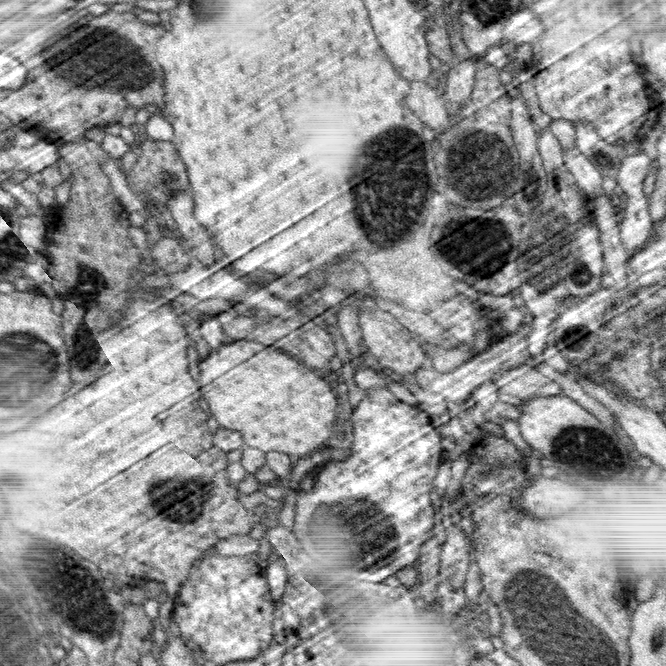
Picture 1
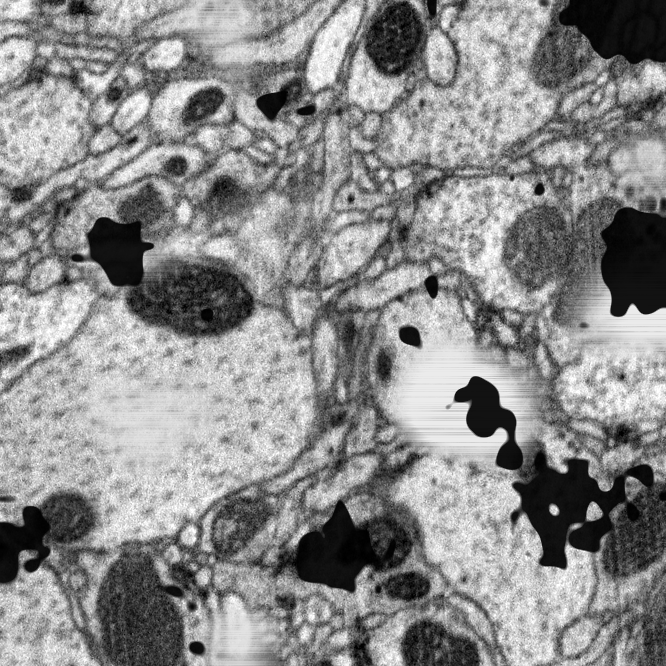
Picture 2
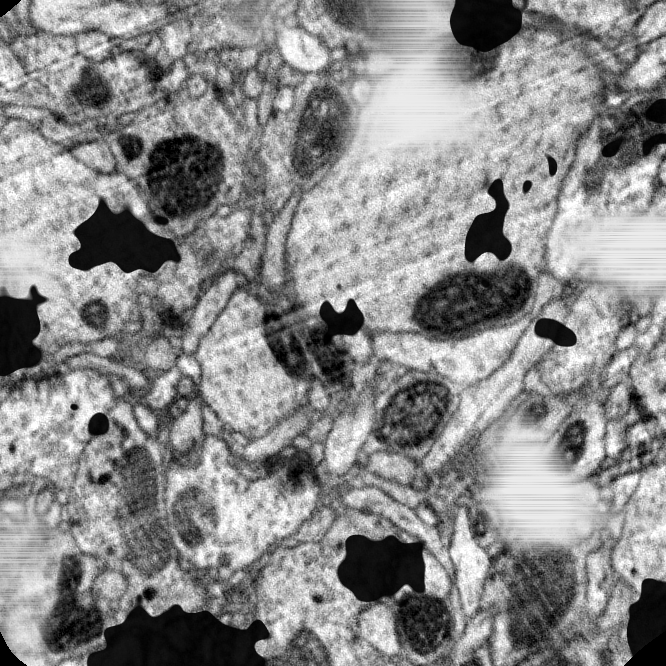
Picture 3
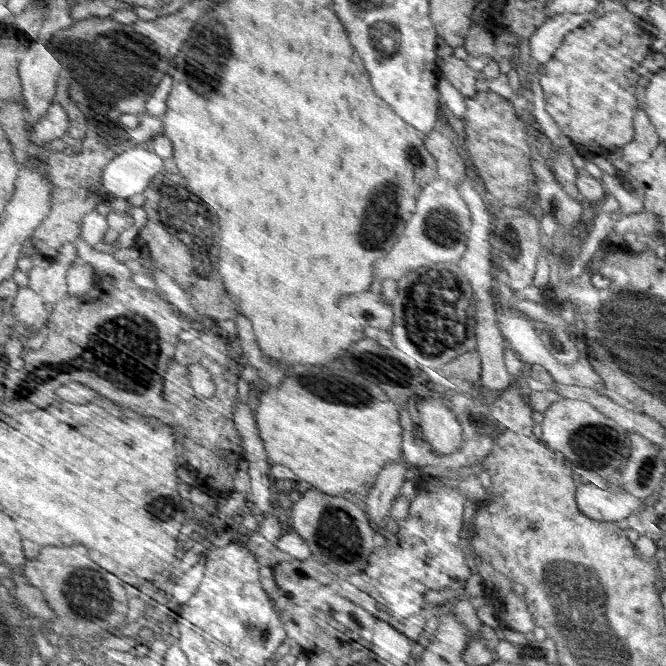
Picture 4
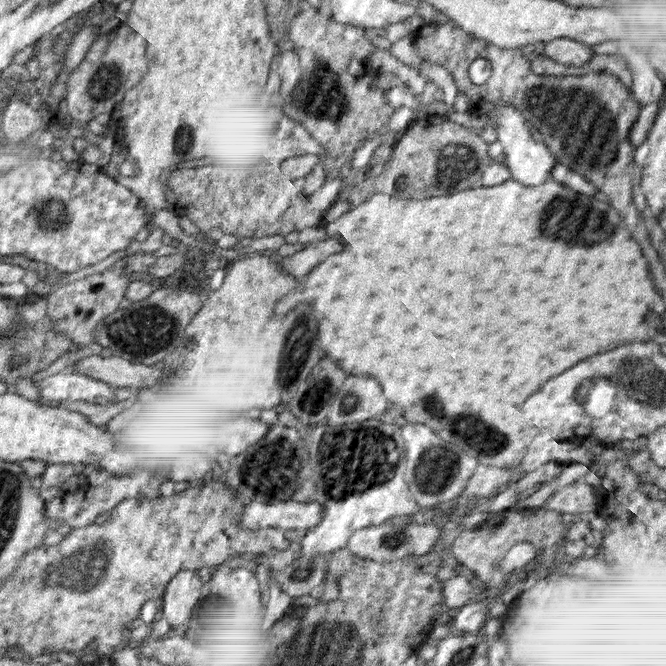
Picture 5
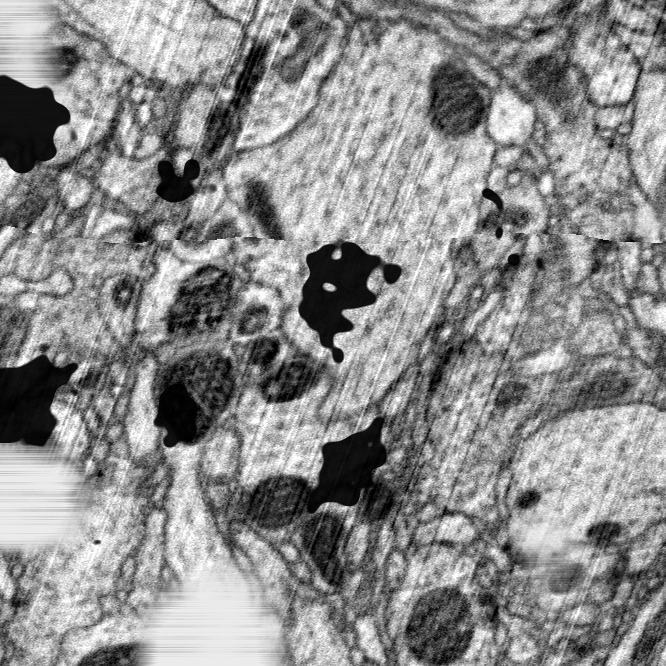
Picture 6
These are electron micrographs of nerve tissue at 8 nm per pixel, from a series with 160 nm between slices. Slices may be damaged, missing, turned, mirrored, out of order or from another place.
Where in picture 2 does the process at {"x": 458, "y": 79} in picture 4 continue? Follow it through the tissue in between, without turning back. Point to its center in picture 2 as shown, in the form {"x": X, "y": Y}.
{"x": 50, "y": 270}

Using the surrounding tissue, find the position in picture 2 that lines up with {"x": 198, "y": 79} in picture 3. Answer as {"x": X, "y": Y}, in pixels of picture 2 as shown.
{"x": 331, "y": 621}

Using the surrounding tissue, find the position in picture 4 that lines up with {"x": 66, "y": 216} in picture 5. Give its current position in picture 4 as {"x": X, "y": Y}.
{"x": 229, "y": 626}

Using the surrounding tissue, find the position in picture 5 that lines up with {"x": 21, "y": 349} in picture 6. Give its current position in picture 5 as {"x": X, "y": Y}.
{"x": 316, "y": 641}

